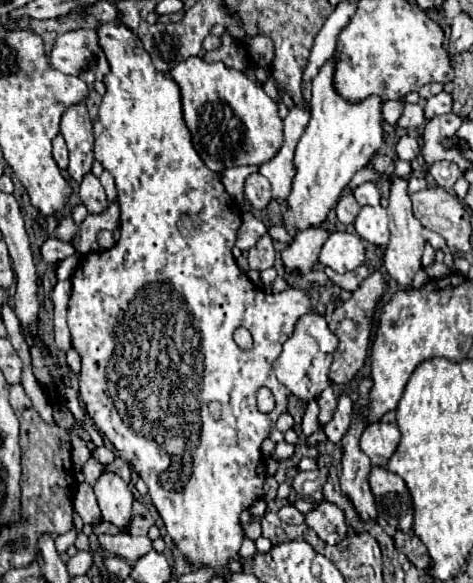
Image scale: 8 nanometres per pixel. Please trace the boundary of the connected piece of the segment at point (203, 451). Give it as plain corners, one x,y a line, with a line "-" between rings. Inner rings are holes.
103,23
99,27
99,45
103,47
107,61
111,65
111,71
107,73
105,87
107,93
103,95
99,117
93,125
95,135
95,159
107,169
117,187
117,203
121,207
121,239
115,243
115,247
107,251
93,251
85,255
73,277
73,291
69,299
69,331
71,331
71,343
79,351
81,357
81,373
79,373
79,397
85,403
87,415
93,419
95,427
103,437
107,437
115,449
119,449
119,455
131,463
131,467
137,471
137,475
149,485
149,495
167,527
167,533
171,535
179,555
187,559
191,565
197,567
225,567
229,561
239,561
239,547
243,541
243,529
239,523
239,515
243,509
247,509
251,503
263,497
263,483
267,477
265,461
261,455
261,443
265,437
269,437
271,427
275,425
277,417
287,411
287,389
277,381
273,363
277,361
283,343
293,335
297,321
311,311
311,301
301,289
287,289
281,293
265,293
259,289
245,271
241,271
233,259
231,247
235,245
235,235
241,225
241,215
237,203
229,197
225,191
219,173
205,167
205,163
199,159
197,151
193,149
191,135
187,131
187,125
183,123
181,113
181,95
179,87
169,75
163,75
155,71
151,65
151,57
147,51
143,51
143,45
139,43
139,37
131,33
127,27
121,27
117,23
-
237,327
245,327
253,337
253,347
243,351
235,339
233,333
-
261,387
271,389
275,397
275,409
267,415
257,411
255,395
-
219,405
219,415
211,413
211,407

